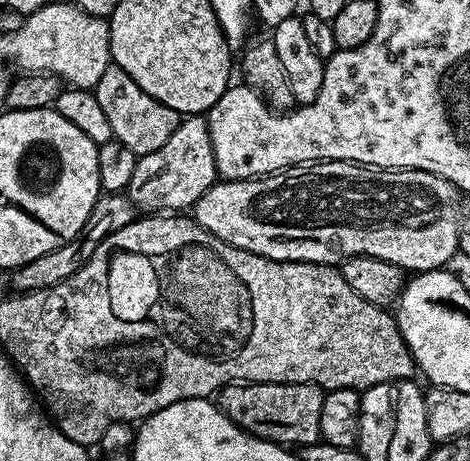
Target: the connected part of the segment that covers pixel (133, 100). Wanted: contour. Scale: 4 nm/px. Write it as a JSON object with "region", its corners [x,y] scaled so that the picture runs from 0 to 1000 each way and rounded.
{"region":[[[236,137],[226,148],[221,163],[213,163],[213,180],[200,184],[196,200],[204,223],[213,223],[221,252],[230,256],[230,267],[238,267],[240,304],[264,310],[264,319],[272,319],[272,328],[281,328],[294,343],[323,328],[340,328],[340,319],[357,310],[366,284],[374,284],[383,247],[366,241],[366,232],[349,232],[349,223],[323,215],[315,197],[300,193],[247,139]]]}

